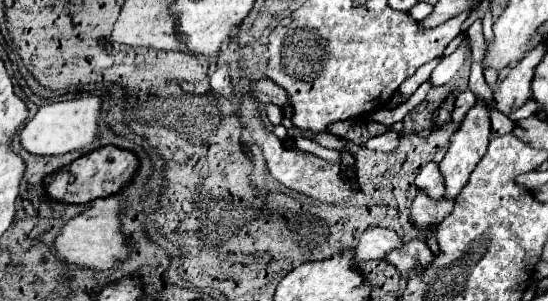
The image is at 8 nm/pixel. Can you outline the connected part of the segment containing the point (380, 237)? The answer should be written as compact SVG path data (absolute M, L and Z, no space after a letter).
M368 228L360 234L358 244L354 248L352 262L360 264L364 260L374 260L374 258L384 258L388 250L402 246L402 240L394 230L388 228Z

